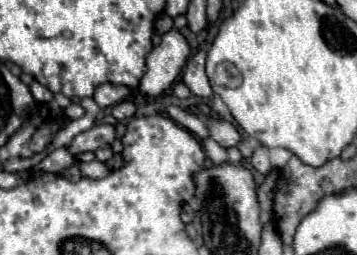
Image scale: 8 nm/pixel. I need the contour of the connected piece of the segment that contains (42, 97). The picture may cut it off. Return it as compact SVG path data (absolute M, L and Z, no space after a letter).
M32 82L30 84L30 92L32 92L32 96L36 98L36 102L40 102L40 104L48 104L48 102L52 102L52 92L46 88L46 86L40 86L38 82Z

